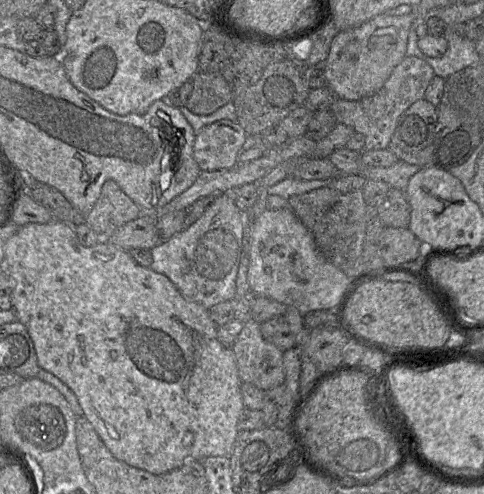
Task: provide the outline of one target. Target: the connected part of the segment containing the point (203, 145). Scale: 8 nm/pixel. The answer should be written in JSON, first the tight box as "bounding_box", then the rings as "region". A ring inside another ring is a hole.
{"bounding_box":[193,120,247,171],"region":[[[219,120],[208,124],[196,133],[193,156],[201,171],[224,170],[238,164],[238,153],[247,139],[247,134],[238,123]]]}

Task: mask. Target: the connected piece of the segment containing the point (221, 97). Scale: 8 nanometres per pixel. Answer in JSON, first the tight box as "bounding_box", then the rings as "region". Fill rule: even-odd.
{"bounding_box":[185,71,233,115],"region":[[[198,71],[191,81],[193,88],[185,106],[195,114],[210,115],[232,101],[233,91],[220,72]]]}

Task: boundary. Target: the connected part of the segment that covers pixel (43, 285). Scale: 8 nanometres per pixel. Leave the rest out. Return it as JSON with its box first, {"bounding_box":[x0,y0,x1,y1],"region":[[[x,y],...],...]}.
{"bounding_box":[4,221,245,475],"region":[[[60,221],[29,223],[18,226],[16,234],[5,241],[4,269],[13,279],[13,310],[17,321],[28,330],[36,351],[38,365],[62,382],[76,395],[84,416],[91,422],[110,452],[130,466],[155,475],[164,474],[181,467],[188,460],[203,460],[214,456],[230,457],[239,434],[239,418],[245,409],[241,393],[238,368],[232,348],[225,347],[217,337],[218,327],[211,320],[208,309],[203,305],[186,300],[175,285],[164,275],[150,267],[142,267],[129,252],[101,239],[96,245],[86,247],[80,244],[74,227]]]}

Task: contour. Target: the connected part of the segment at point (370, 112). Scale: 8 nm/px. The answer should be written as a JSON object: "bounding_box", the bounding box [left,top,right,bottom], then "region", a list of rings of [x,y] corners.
{"bounding_box":[330,56,434,151],"region":[[[406,56],[378,92],[358,101],[335,99],[330,110],[339,124],[345,124],[364,136],[364,151],[387,149],[399,117],[413,103],[424,98],[434,76],[433,69],[426,62]]]}

